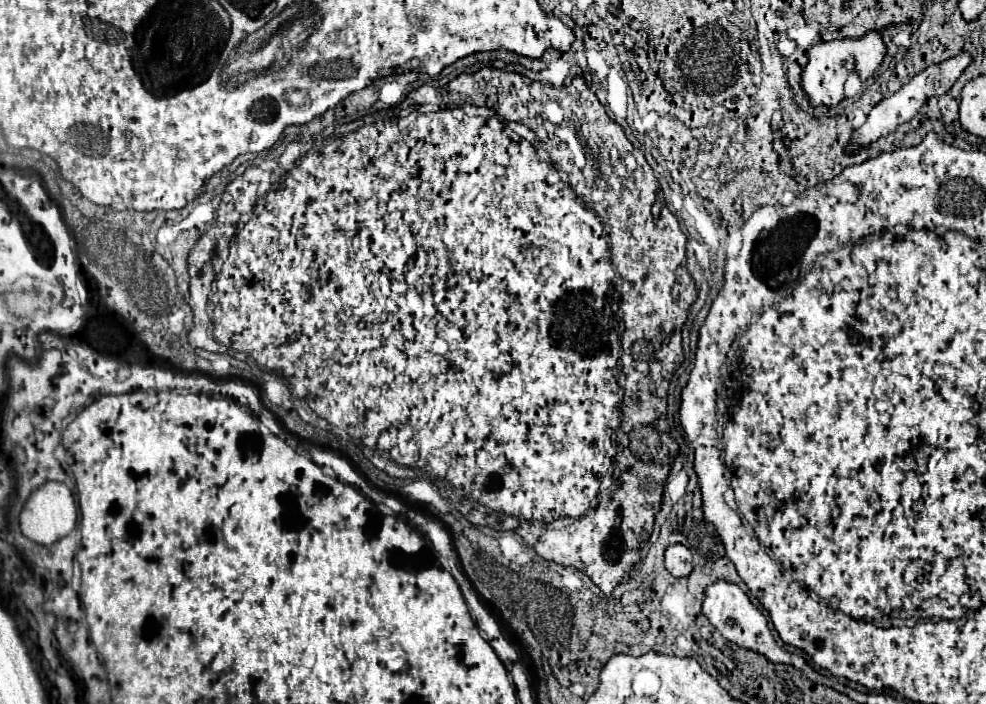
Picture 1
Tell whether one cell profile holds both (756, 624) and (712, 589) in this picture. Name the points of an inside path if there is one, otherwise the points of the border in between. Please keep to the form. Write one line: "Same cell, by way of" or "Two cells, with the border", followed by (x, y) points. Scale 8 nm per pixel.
Same cell, by way of (750, 617)

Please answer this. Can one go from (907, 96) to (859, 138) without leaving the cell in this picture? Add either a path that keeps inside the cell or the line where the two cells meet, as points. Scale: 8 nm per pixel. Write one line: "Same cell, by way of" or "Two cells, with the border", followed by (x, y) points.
Same cell, by way of (883, 118)

